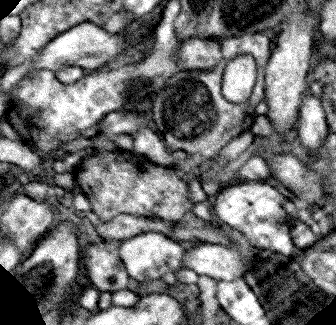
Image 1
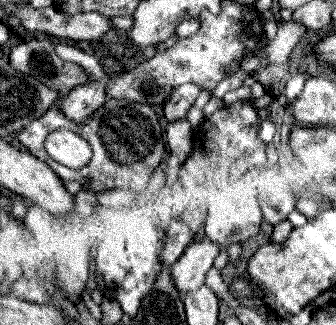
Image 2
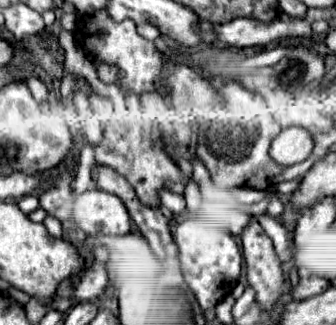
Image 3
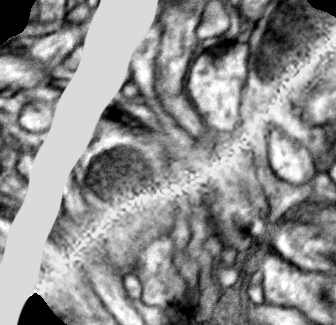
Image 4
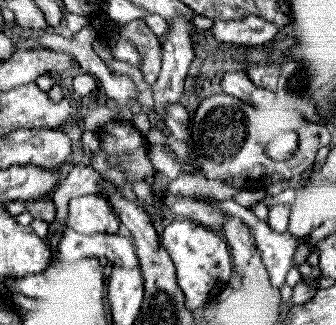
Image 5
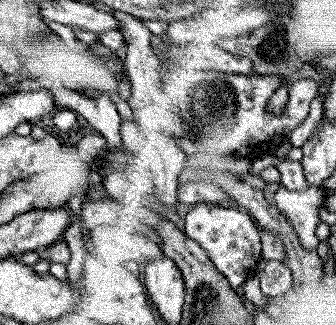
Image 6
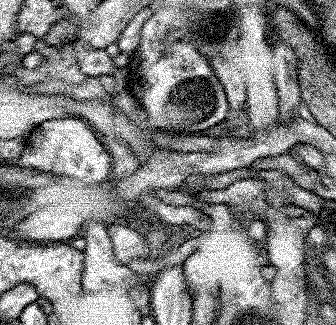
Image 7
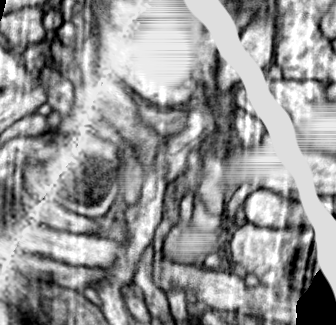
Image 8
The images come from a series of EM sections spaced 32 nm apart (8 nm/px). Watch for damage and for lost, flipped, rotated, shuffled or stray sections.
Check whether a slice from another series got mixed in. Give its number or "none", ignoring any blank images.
none

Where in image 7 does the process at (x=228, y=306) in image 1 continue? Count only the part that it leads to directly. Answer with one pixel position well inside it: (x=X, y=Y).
(x=54, y=223)

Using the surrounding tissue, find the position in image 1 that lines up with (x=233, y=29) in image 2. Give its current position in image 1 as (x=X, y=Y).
(x=38, y=107)

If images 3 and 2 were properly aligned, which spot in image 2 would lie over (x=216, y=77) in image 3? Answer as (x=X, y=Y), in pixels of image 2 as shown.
(x=119, y=71)

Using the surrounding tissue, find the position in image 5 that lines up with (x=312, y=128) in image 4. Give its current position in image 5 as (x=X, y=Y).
(x=82, y=254)

